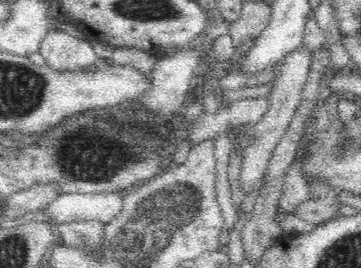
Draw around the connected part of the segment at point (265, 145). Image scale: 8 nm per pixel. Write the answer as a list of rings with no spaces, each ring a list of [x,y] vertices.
[[[302,44],[294,52],[291,52],[282,62],[281,67],[277,70],[276,78],[272,81],[273,87],[269,98],[269,109],[267,113],[253,125],[253,136],[255,141],[251,147],[247,147],[242,153],[242,171],[240,173],[241,188],[244,189],[246,195],[257,190],[261,184],[261,179],[265,175],[267,163],[273,157],[273,151],[279,143],[281,137],[287,133],[292,117],[296,114],[297,106],[302,98],[302,91],[309,77],[310,67],[312,65],[313,50],[307,45]]]

